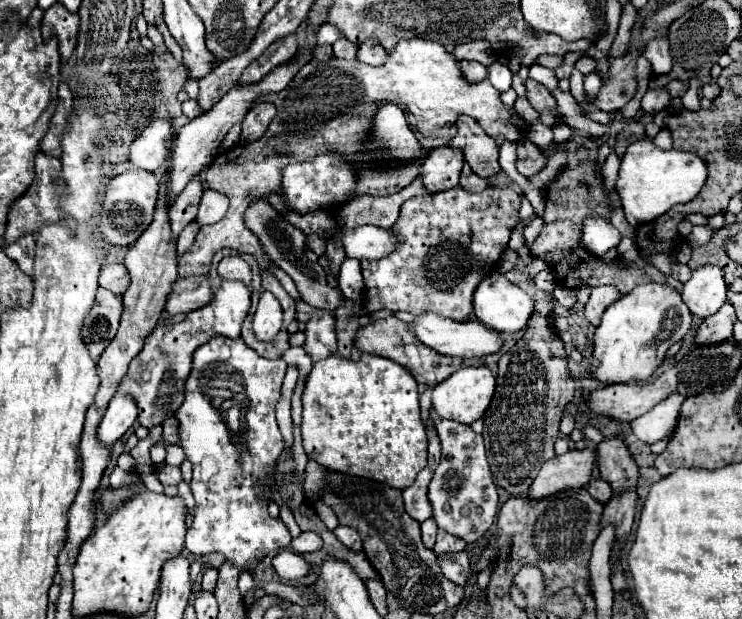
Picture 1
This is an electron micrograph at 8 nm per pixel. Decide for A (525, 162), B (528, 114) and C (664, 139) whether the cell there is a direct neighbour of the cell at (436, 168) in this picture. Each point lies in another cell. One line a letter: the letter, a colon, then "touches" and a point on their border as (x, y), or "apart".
A: apart
B: apart
C: apart

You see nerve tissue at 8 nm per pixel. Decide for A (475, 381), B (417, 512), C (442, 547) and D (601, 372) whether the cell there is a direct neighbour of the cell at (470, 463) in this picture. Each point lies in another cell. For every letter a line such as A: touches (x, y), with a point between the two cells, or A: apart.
A: touches (459, 422)
B: touches (434, 470)
C: touches (453, 535)
D: apart

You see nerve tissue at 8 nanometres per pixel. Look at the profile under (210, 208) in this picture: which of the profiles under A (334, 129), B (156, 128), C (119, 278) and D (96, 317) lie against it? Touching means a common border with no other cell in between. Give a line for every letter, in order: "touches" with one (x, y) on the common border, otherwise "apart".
A: touches (227, 209)
B: apart
C: apart
D: apart

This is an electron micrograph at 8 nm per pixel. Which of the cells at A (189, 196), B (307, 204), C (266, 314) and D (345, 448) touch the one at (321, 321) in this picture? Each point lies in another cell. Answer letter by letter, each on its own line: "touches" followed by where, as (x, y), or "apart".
A: apart
B: apart
C: apart
D: touches (325, 357)

